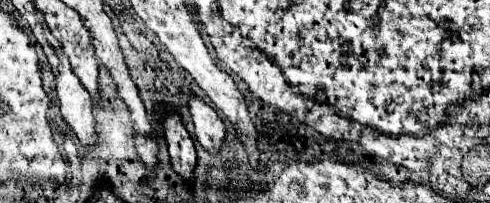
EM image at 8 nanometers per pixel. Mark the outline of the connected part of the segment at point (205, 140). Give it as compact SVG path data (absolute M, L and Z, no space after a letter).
M191 96L189 110L191 110L193 122L195 122L195 132L197 132L199 144L209 154L217 154L225 144L225 136L227 136L225 124L219 120L215 110L211 106L207 106L205 102L201 102L197 96Z

